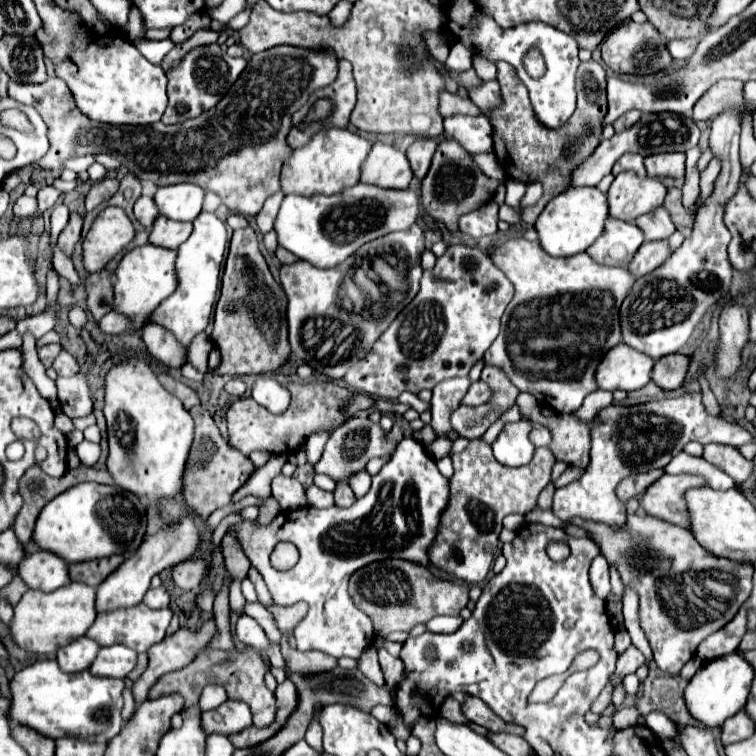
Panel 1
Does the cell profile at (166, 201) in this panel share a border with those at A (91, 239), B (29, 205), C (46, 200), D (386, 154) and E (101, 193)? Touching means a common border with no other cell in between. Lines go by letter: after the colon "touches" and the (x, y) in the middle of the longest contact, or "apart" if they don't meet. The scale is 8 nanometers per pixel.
A: apart
B: apart
C: apart
D: apart
E: apart

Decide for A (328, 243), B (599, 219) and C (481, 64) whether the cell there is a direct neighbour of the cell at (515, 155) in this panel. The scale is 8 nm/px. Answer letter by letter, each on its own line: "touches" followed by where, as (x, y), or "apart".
A: apart
B: touches (548, 202)
C: touches (496, 70)

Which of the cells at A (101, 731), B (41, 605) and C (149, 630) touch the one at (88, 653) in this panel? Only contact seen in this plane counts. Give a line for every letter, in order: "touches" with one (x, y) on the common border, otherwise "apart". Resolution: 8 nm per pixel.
A: touches (67, 671)
B: touches (69, 642)
C: touches (94, 639)

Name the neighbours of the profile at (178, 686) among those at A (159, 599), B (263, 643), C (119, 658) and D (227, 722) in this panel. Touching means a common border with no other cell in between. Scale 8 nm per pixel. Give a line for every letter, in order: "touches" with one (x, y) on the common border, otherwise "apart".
A: apart
B: touches (254, 649)
C: apart
D: touches (247, 704)

